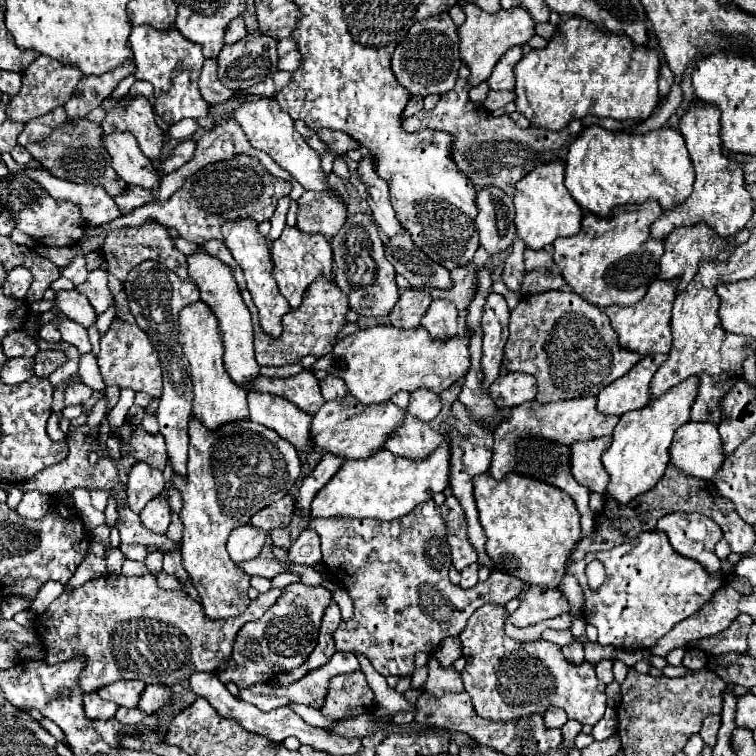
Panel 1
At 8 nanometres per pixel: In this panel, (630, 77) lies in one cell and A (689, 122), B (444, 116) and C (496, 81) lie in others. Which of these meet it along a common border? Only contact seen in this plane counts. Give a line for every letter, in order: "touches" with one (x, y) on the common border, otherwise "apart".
A: apart
B: touches (555, 129)
C: touches (514, 72)

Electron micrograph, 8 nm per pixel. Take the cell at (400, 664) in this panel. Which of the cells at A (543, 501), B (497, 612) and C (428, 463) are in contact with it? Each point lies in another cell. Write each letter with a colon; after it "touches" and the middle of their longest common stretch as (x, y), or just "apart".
A: touches (511, 575)
B: touches (476, 610)
C: touches (370, 518)

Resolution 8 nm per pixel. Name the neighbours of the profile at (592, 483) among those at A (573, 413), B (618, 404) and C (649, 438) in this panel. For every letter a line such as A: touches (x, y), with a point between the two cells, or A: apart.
A: touches (591, 438)
B: apart
C: touches (604, 466)

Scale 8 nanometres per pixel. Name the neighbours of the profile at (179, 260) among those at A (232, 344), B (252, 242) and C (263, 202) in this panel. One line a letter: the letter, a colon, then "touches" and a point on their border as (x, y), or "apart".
A: touches (188, 266)
B: apart
C: touches (140, 224)

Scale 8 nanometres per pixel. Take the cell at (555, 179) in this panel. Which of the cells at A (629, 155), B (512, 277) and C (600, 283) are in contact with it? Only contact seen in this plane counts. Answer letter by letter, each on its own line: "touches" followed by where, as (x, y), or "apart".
A: touches (569, 190)
B: touches (522, 241)
C: touches (572, 234)

